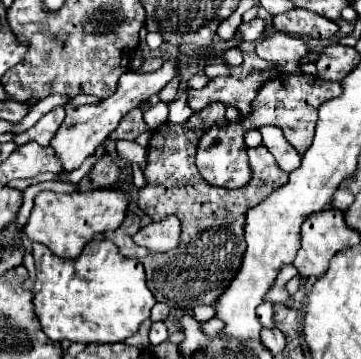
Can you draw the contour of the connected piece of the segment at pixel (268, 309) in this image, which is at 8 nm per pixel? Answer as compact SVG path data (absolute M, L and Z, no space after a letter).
M262 302L262 304L258 306L256 314L258 314L258 320L260 320L260 324L262 324L262 326L272 328L274 320L272 320L272 304L270 304L270 302Z

